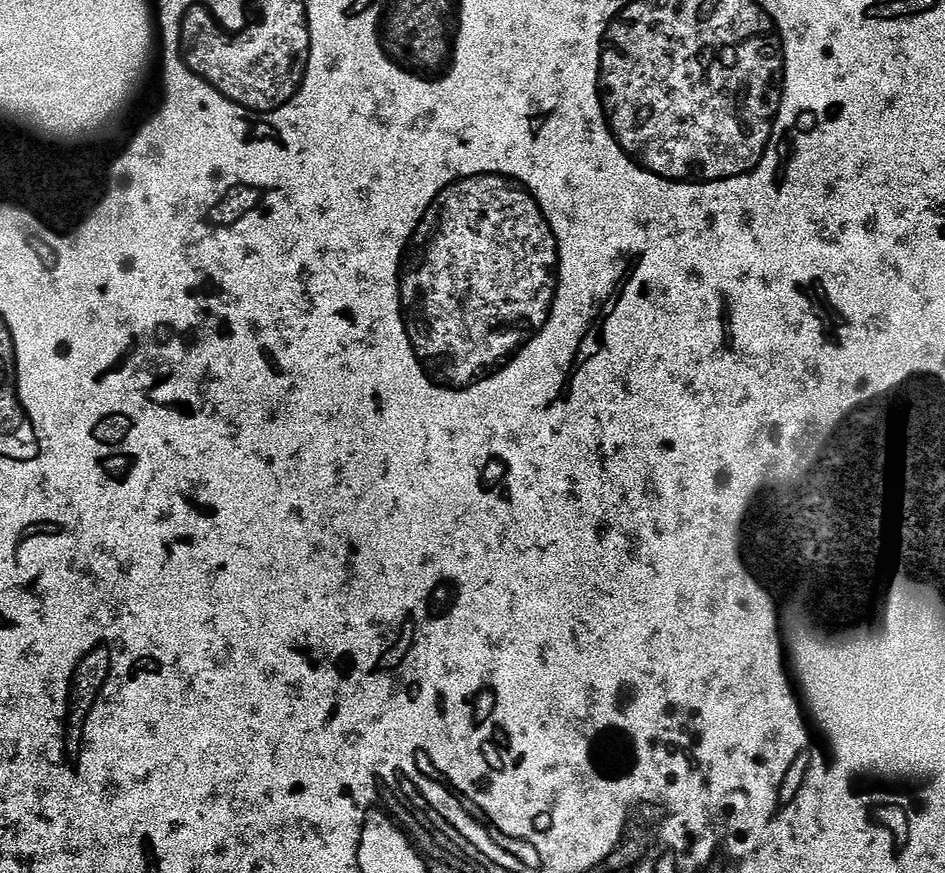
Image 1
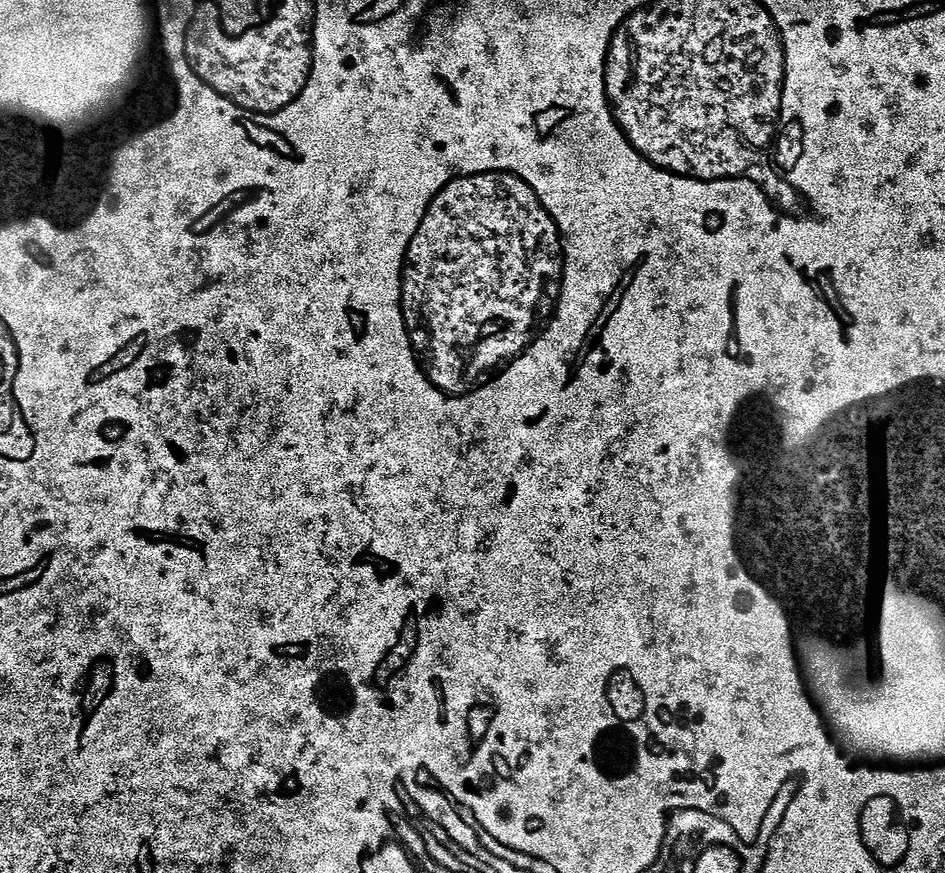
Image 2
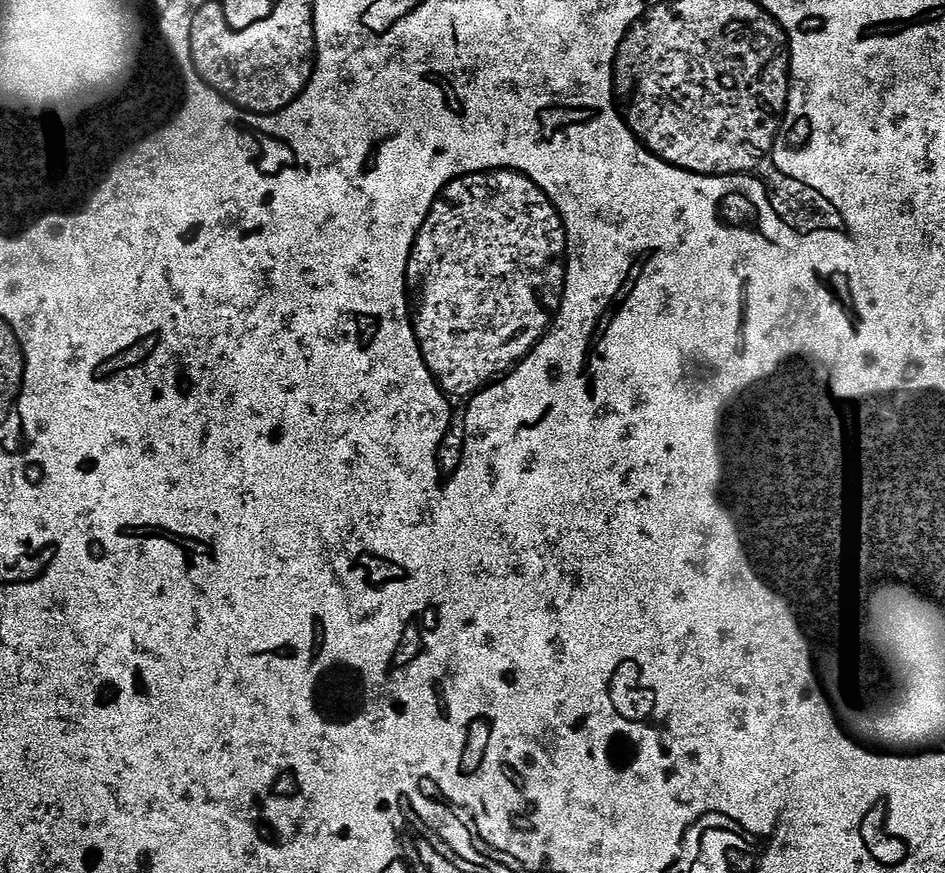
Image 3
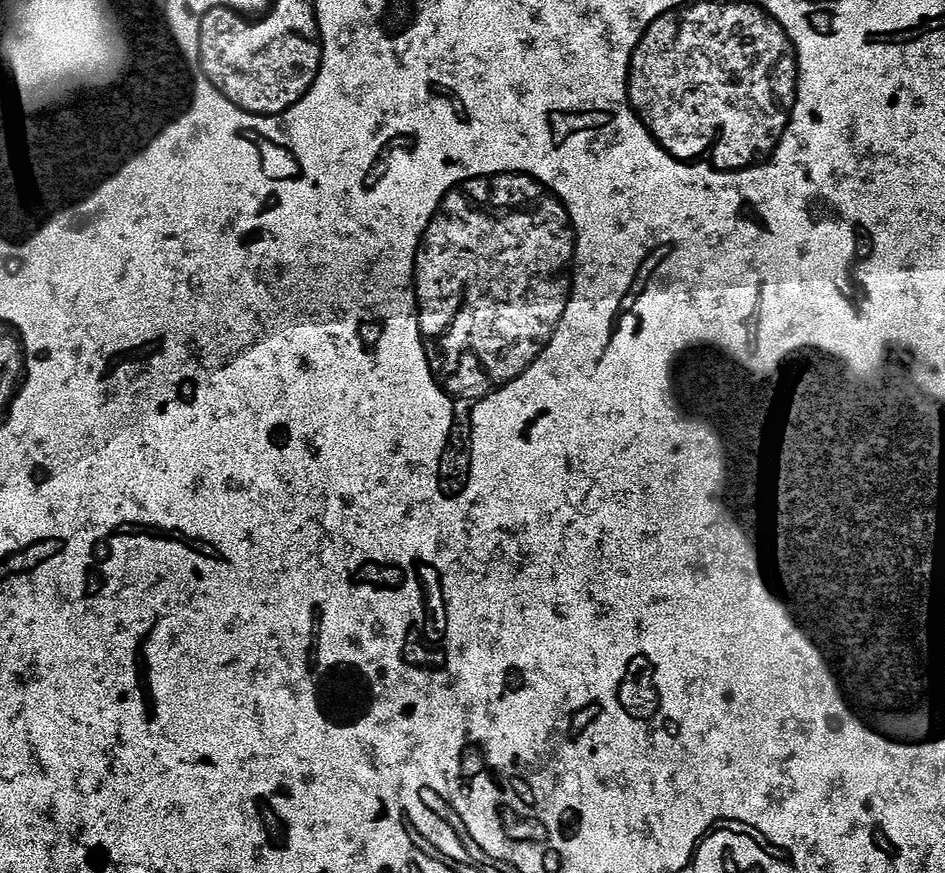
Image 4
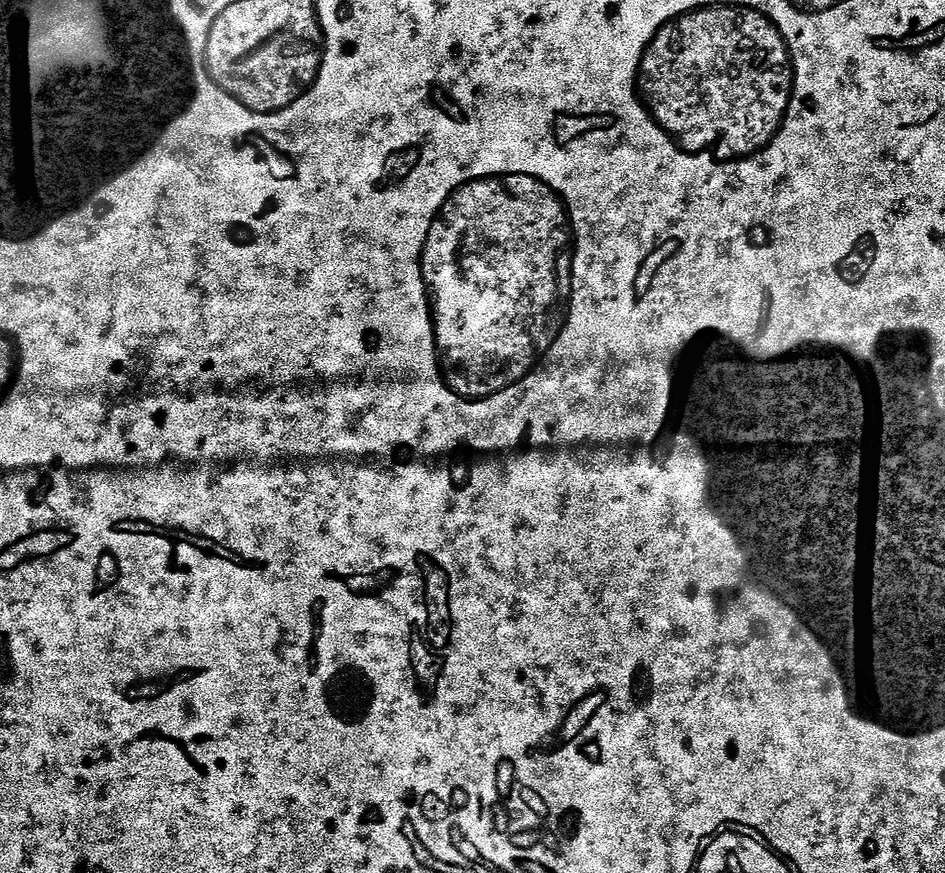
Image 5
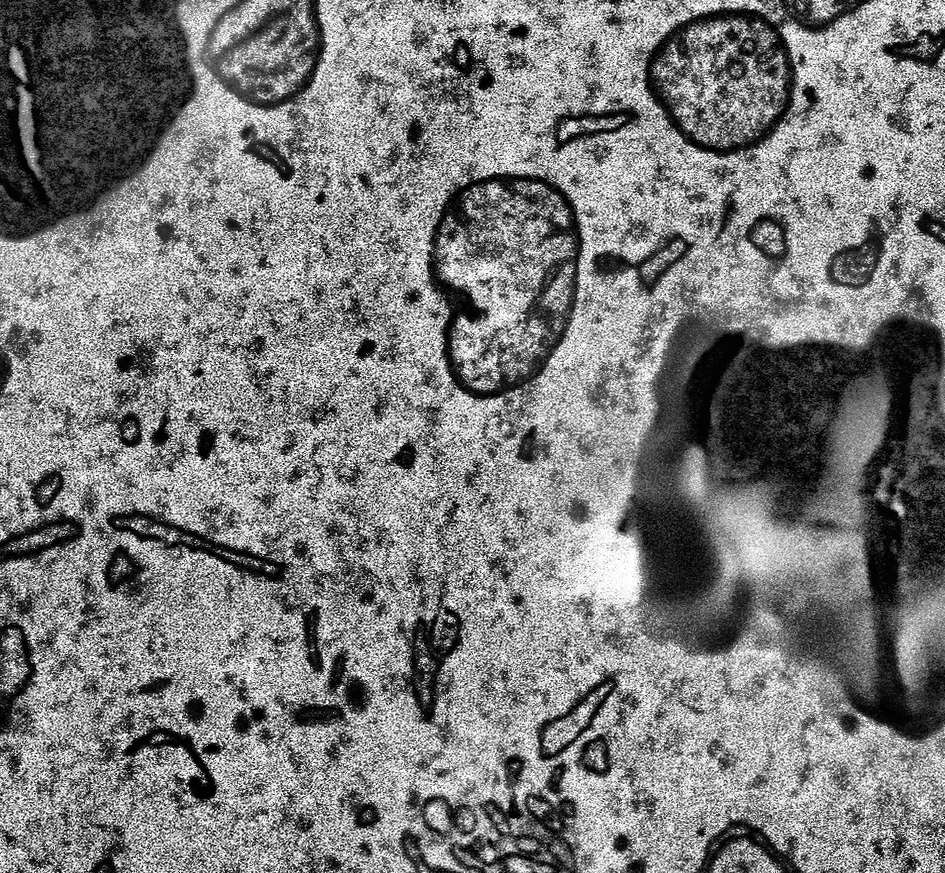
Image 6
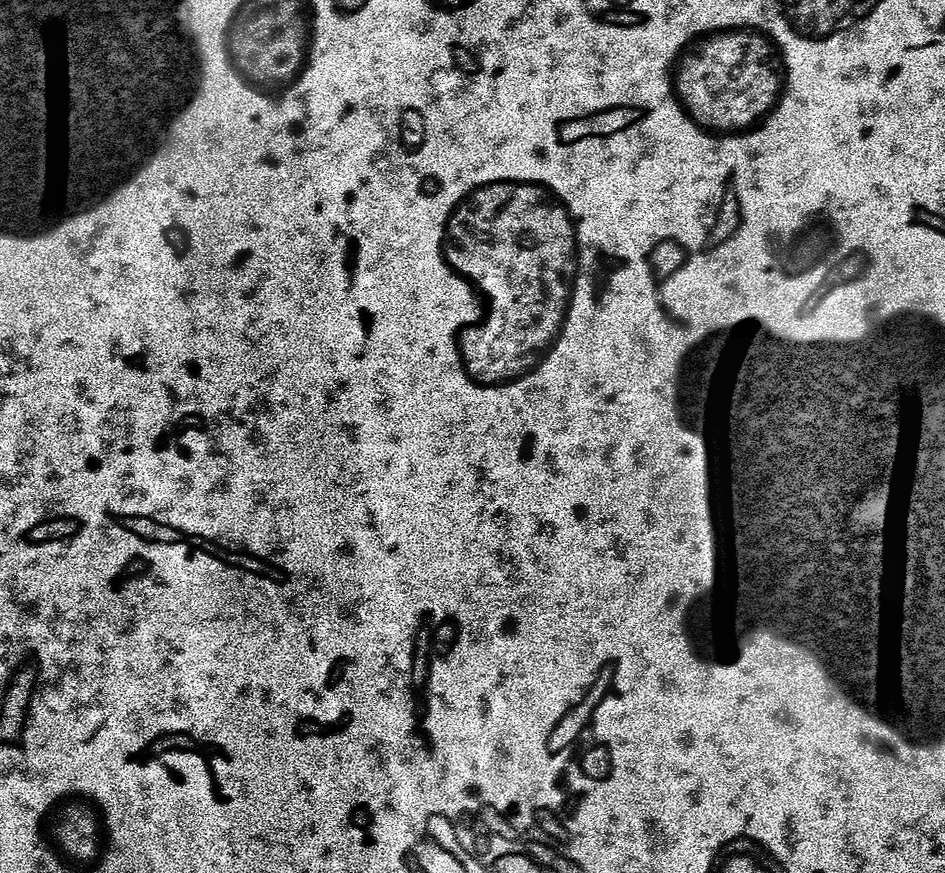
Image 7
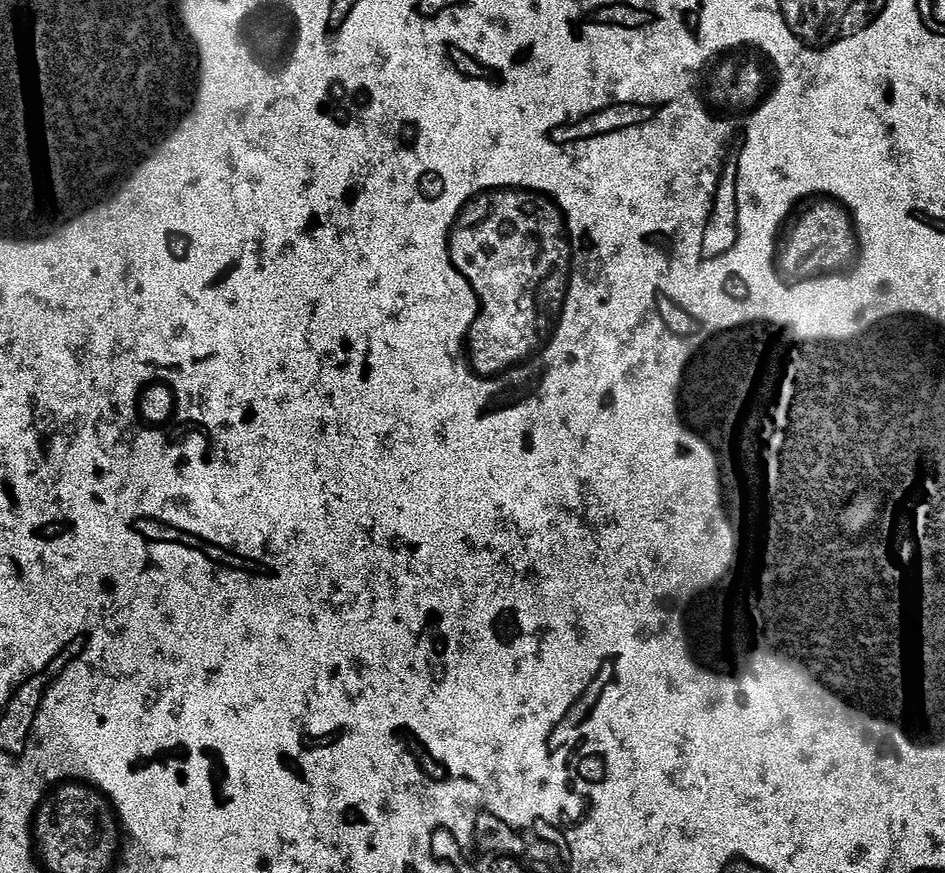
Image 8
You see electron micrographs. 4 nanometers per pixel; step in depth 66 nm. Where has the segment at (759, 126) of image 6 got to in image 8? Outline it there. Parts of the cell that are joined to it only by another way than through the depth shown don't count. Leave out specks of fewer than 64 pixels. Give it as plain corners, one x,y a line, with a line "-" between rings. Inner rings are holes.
732,44
732,48
720,48
704,68
696,68
696,100
700,100
700,108
712,116
712,120
748,120
748,116
756,116
772,96
776,96
776,88
780,88
780,64
760,48
760,44

